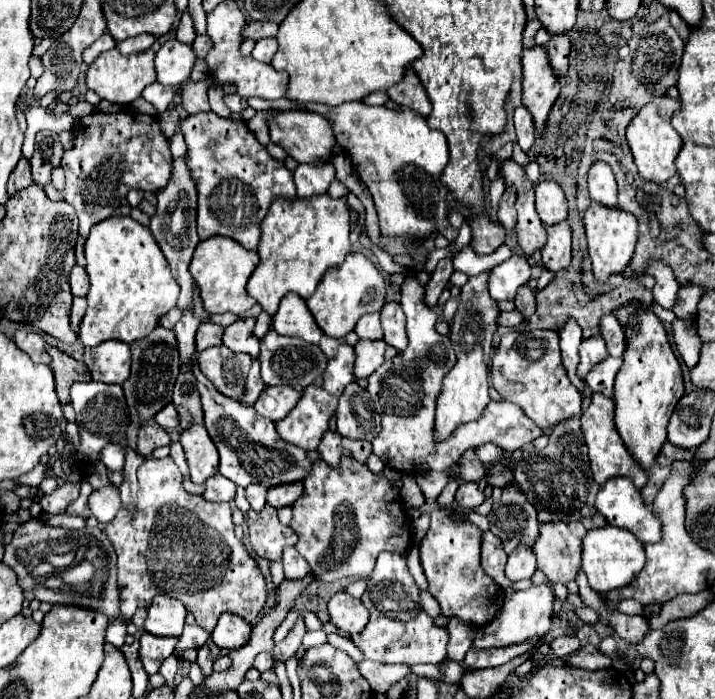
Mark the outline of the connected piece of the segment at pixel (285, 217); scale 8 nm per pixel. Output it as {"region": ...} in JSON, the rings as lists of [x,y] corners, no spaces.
{"region":[[[328,193],[312,197],[278,197],[272,201],[264,221],[262,237],[258,243],[260,263],[248,279],[248,293],[270,315],[278,311],[280,299],[294,291],[308,299],[324,271],[340,265],[350,253],[350,211],[346,201],[332,199]]]}

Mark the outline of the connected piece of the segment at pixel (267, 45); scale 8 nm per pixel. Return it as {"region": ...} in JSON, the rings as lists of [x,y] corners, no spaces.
{"region":[[[264,37],[264,39],[256,41],[254,51],[252,51],[252,57],[254,57],[256,61],[270,63],[276,51],[278,51],[278,43],[276,43],[276,39],[274,39],[274,37]]]}

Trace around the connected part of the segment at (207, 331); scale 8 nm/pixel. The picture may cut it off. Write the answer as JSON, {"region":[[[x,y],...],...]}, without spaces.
{"region":[[[200,323],[198,333],[196,333],[196,349],[198,349],[198,353],[204,351],[204,349],[208,349],[208,347],[222,345],[222,333],[224,333],[222,325]]]}

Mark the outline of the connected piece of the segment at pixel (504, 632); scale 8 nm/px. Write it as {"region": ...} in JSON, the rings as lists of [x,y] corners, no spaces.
{"region":[[[548,581],[542,585],[532,585],[530,589],[524,591],[514,591],[514,595],[504,601],[504,607],[494,617],[494,621],[482,629],[482,641],[474,641],[474,647],[476,649],[506,647],[512,643],[522,643],[534,635],[542,637],[552,627],[552,615],[554,615],[554,593]]]}

